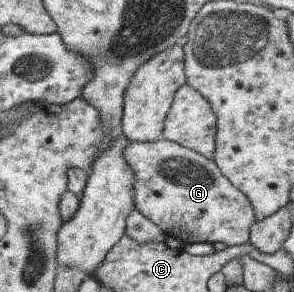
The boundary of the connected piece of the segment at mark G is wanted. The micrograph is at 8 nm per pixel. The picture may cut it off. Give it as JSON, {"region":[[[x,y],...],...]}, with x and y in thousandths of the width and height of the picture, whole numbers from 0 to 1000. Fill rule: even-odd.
{"region":[[[558,476],[520,486],[439,486],[418,510],[418,534],[459,606],[459,716],[483,743],[537,774],[561,805],[599,808],[629,839],[755,829],[769,842],[796,842],[844,825],[847,777],[867,760],[854,695],[748,592],[721,545]]]}

